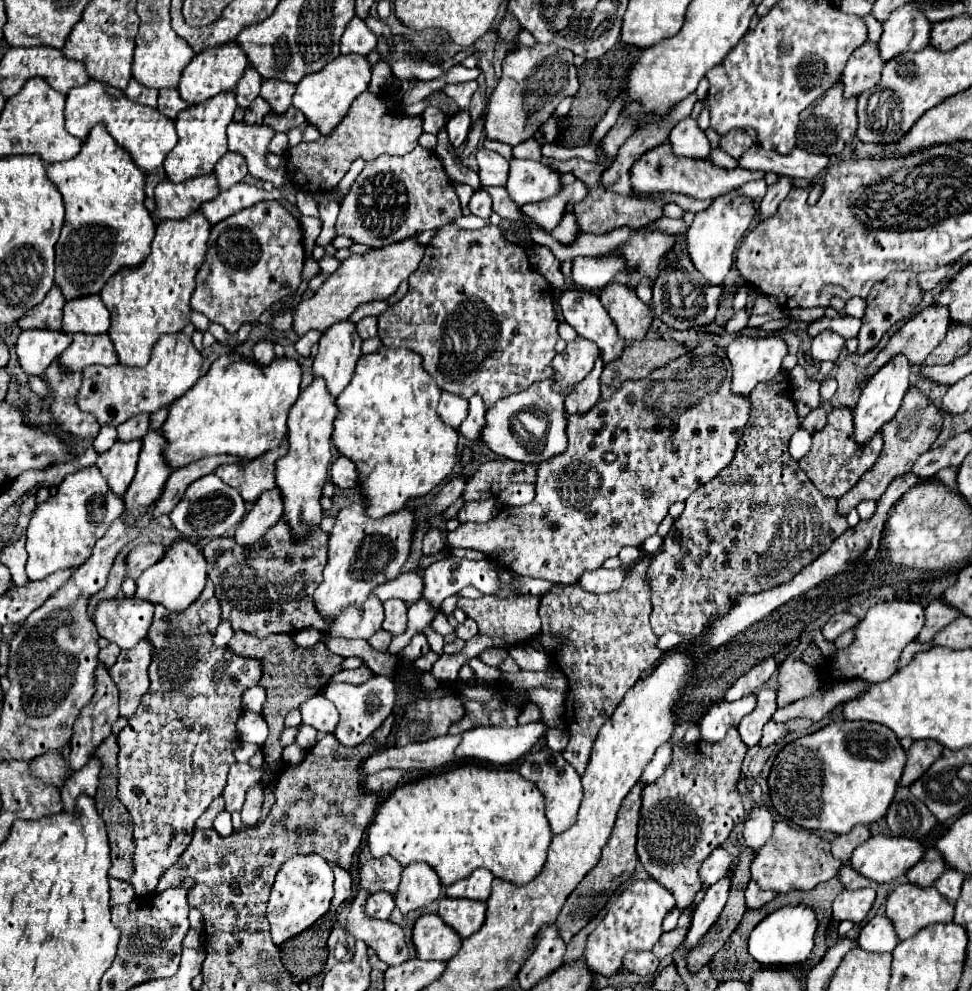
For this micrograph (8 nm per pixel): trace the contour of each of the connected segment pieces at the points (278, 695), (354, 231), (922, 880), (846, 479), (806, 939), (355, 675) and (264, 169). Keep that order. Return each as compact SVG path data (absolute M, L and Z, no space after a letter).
M234 631L234 637L230 639L230 649L238 655L246 655L246 657L254 657L258 661L262 661L264 667L264 675L260 685L268 691L266 693L266 707L264 707L264 721L268 723L268 739L262 745L262 753L266 757L266 765L272 767L272 779L266 783L264 787L264 801L262 801L262 813L258 821L264 821L276 801L274 791L278 785L278 775L284 769L284 761L282 761L282 751L284 745L280 743L280 735L284 731L284 717L290 709L298 707L302 701L306 701L308 697L314 697L316 693L320 693L320 689L330 681L330 677L338 671L338 665L342 663L344 657L334 655L324 643L314 645L314 649L298 649L294 647L292 635L268 635L264 639L258 639L246 631Z
M416 147L404 157L376 157L352 183L350 193L340 203L336 233L368 247L386 247L436 229L462 217L460 201L448 179L442 161L434 151Z
M928 849L926 855L906 873L908 881L918 885L918 887L932 887L936 883L936 879L944 873L946 865L944 859L940 857L940 853L936 853L936 849Z
M832 409L828 413L828 423L824 429L814 433L814 443L808 455L804 455L798 465L808 475L808 479L814 483L814 487L824 497L840 499L848 489L852 489L860 477L872 469L876 463L880 449L882 449L882 435L874 437L870 445L856 445L852 439L854 427L852 427L852 411L850 409Z
M784 905L770 913L750 933L750 955L762 965L796 965L808 959L814 947L814 933L818 927L816 913L808 905Z
M362 665L360 669L352 669L352 671L338 671L334 677L332 677L332 681L346 681L346 683L364 683L364 681L368 681L370 677L372 677L374 673L366 667L366 665Z
M232 121L228 125L228 151L238 153L246 159L248 173L254 179L270 181L274 187L282 187L288 180L285 167L273 169L266 161L266 145L274 137L266 125L246 125Z

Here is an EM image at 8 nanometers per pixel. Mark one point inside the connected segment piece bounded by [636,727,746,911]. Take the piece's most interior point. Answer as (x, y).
(690, 810)

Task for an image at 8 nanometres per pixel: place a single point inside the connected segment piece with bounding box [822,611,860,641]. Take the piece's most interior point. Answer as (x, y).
(841, 622)

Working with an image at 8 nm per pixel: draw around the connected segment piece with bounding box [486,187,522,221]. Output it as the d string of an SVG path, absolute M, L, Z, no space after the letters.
M488 187L486 191L492 195L494 213L498 213L502 219L508 219L508 221L520 221L522 219L520 207L508 197L508 193L506 193L504 187L496 187L496 189Z

